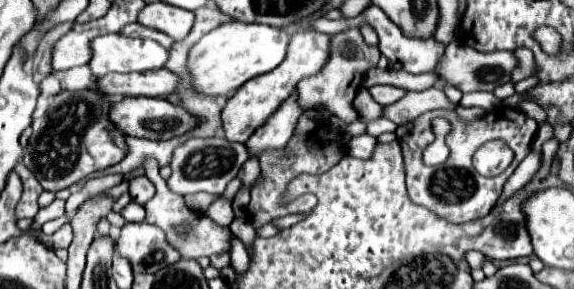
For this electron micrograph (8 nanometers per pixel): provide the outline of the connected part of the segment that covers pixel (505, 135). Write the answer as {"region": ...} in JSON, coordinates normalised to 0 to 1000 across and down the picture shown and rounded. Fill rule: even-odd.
{"region":[[[864,370],[861,384],[850,384],[843,405],[826,412],[815,433],[805,426],[805,412],[794,398],[794,384],[780,384],[780,377],[746,384],[746,391],[735,391],[732,405],[725,405],[721,419],[714,419],[714,433],[718,439],[697,481],[697,509],[704,529],[704,557],[707,557],[711,675],[725,709],[735,709],[735,716],[756,730],[763,751],[777,758],[780,772],[815,772],[815,765],[836,758],[840,744],[854,737],[854,723],[864,709],[864,696],[875,668],[878,633],[895,599],[902,564],[923,529],[923,495],[937,446],[930,412],[923,412],[906,377],[895,377],[895,370]],[[753,405],[777,405],[787,426],[787,460],[777,474],[784,543],[777,550],[777,564],[770,564],[763,578],[742,578],[735,564],[735,522],[756,488],[756,460],[753,460],[753,433],[749,433]],[[854,481],[882,488],[892,509],[899,543],[878,599],[871,599],[864,612],[840,612],[822,578],[822,536],[840,495],[847,495]]]}

